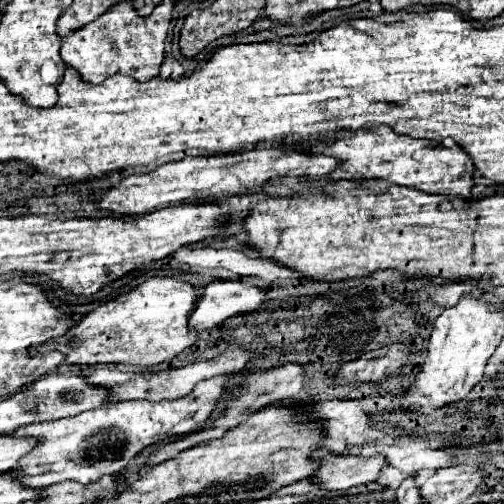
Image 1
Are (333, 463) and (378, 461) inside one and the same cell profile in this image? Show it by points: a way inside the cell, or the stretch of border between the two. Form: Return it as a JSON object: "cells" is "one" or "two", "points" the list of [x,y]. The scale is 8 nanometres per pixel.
{"cells":"one","points":[[356,466]]}

